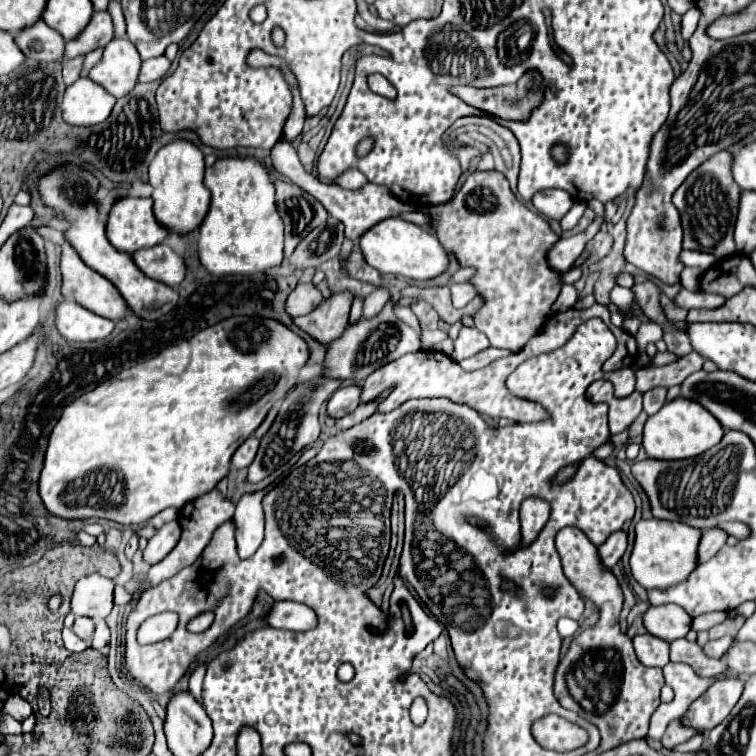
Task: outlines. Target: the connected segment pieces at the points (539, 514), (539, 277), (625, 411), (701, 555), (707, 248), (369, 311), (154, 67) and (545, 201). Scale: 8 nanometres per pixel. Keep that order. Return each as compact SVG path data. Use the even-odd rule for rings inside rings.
M527 497L521 503L521 547L531 545L551 515L551 505L541 497Z
M475 171L467 177L457 197L449 203L431 206L428 210L432 221L429 227L437 235L439 243L447 253L453 253L461 267L473 267L475 275L469 283L477 289L481 297L481 307L473 315L475 327L485 331L491 341L491 347L519 349L523 347L533 333L543 327L543 323L553 315L551 305L555 303L561 291L561 271L555 271L549 261L549 249L559 241L559 235L553 233L551 225L543 215L529 211L519 199L511 193L505 175L497 171Z
M637 391L629 399L617 399L615 397L609 403L609 429L611 429L611 433L615 435L615 433L627 429L637 419L641 409L643 409L641 393L637 393Z
M709 529L701 535L701 541L699 541L699 549L697 549L697 563L705 563L709 561L723 545L725 545L725 539L727 535L721 531L721 529Z
M719 151L711 155L689 175L689 179L681 183L681 187L673 195L673 205L677 207L683 225L683 249L711 253L715 255L717 261L737 255L733 227L737 219L737 203L741 189L737 187L729 173L729 163L731 163L729 151Z
M377 287L371 295L367 295L367 297L365 297L363 317L373 317L373 315L377 315L377 313L385 307L385 303L387 303L389 299L391 299L389 289L385 289L385 287Z
M165 55L161 57L155 57L155 59L149 59L149 61L143 61L141 65L141 73L139 73L139 83L149 83L149 81L157 81L157 79L163 79L169 71L169 61Z
M543 189L537 191L531 199L531 203L537 207L539 213L543 213L549 219L563 219L565 213L571 209L573 199L563 189Z

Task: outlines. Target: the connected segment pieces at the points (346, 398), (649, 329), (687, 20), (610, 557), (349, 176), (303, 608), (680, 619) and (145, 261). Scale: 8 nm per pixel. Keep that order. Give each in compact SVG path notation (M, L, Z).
M347 385L347 387L337 389L327 403L327 415L331 419L341 419L347 413L355 411L357 405L361 403L359 395L361 395L361 389L357 385Z
M645 323L645 325L641 325L641 327L639 327L639 333L635 335L641 353L645 351L645 345L647 345L647 343L655 343L655 341L659 341L661 337L663 337L663 331L661 331L661 327L657 327L655 323Z
M691 7L683 17L681 17L681 37L685 41L689 40L689 37L693 35L695 27L697 27L697 21L699 21L699 11L697 7Z
M615 531L615 533L611 533L611 535L607 537L607 541L597 547L603 567L605 567L605 569L611 569L611 567L623 557L625 547L627 547L627 535L625 535L625 531Z
M347 169L345 175L337 175L337 179L333 183L341 185L345 189L357 189L357 187L363 187L367 183L367 179L359 169Z
M275 601L271 611L265 615L265 623L273 629L287 631L309 631L315 627L317 615L311 607L295 601Z
M667 603L667 605L649 607L643 615L643 625L647 633L663 641L673 641L687 635L687 631L691 629L691 617L683 607Z
M165 243L135 251L133 261L147 277L161 281L169 287L177 287L181 283L181 279L185 277L183 259Z

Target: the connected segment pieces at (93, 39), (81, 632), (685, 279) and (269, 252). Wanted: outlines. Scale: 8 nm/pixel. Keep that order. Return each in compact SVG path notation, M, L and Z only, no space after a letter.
M93 13L91 21L81 31L81 35L77 35L71 41L65 41L63 61L65 59L69 61L69 59L75 59L79 55L87 55L93 49L105 47L111 39L113 39L113 21L111 21L111 15L109 13Z
M77 617L75 619L75 625L73 625L73 631L81 637L81 639L91 639L93 631L95 631L95 623L93 619L89 617Z
M685 267L681 271L681 287L683 289L689 289L689 291L697 291L699 289L699 283L701 283L701 275L703 275L703 269L699 267Z
M223 157L223 159L217 159L211 167L205 169L205 185L209 187L211 191L211 207L209 207L209 213L203 221L203 229L199 227L199 257L201 257L201 249L203 249L203 259L201 263L205 265L205 269L213 275L251 275L251 273L261 273L261 271L267 271L271 267L277 267L281 265L281 261L284 258L284 223L277 213L277 207L275 207L275 187L273 187L273 181L271 181L271 175L267 171L267 167L261 163L261 161L255 161L255 157Z

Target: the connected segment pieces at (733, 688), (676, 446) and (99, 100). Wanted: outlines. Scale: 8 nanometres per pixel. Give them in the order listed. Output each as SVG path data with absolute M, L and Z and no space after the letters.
M741 677L717 681L691 703L687 713L681 717L681 725L695 729L695 733L711 731L731 713L743 693L743 685L745 681Z
M679 397L675 401L665 403L661 407L661 411L657 411L655 415L651 415L647 419L645 433L643 433L643 449L647 451L649 459L665 459L665 461L689 459L689 457L697 457L697 455L705 453L707 449L711 449L713 445L717 445L723 435L725 435L725 431L723 431L721 423L717 423L717 419L713 415L709 415L709 411L705 411L705 407Z
M77 79L67 87L61 103L63 121L69 125L97 125L103 123L111 109L115 97L109 95L99 83L91 79Z

